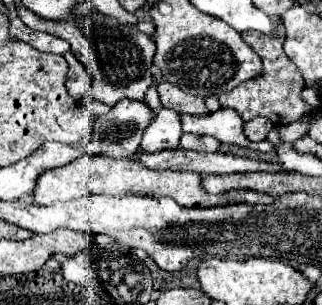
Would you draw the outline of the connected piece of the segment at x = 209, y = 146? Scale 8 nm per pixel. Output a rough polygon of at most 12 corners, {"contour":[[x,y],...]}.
{"contour":[[182,134],[180,148],[218,152],[220,142],[212,136]]}

